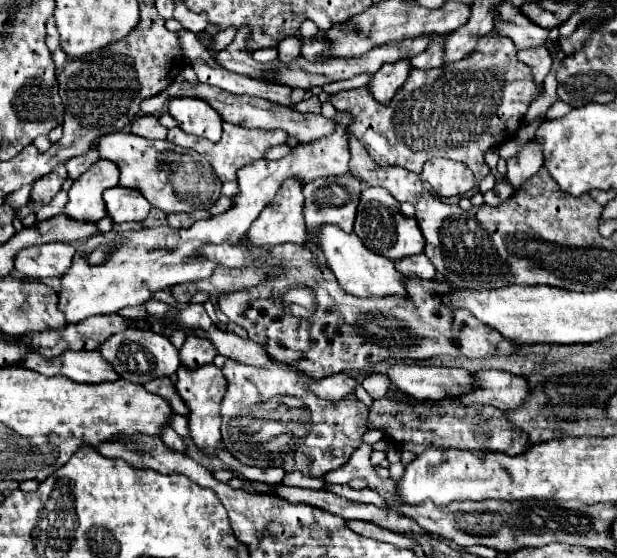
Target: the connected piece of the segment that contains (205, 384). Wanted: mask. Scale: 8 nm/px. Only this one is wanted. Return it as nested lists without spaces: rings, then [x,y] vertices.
[[[206,363],[200,367],[192,367],[192,369],[186,365],[180,365],[176,375],[178,375],[176,389],[178,389],[180,397],[186,401],[186,405],[190,407],[190,417],[188,417],[190,437],[202,451],[216,455],[216,451],[222,447],[220,445],[220,401],[226,393],[226,385],[228,385],[226,377],[224,377],[222,369],[218,369],[214,363]]]

